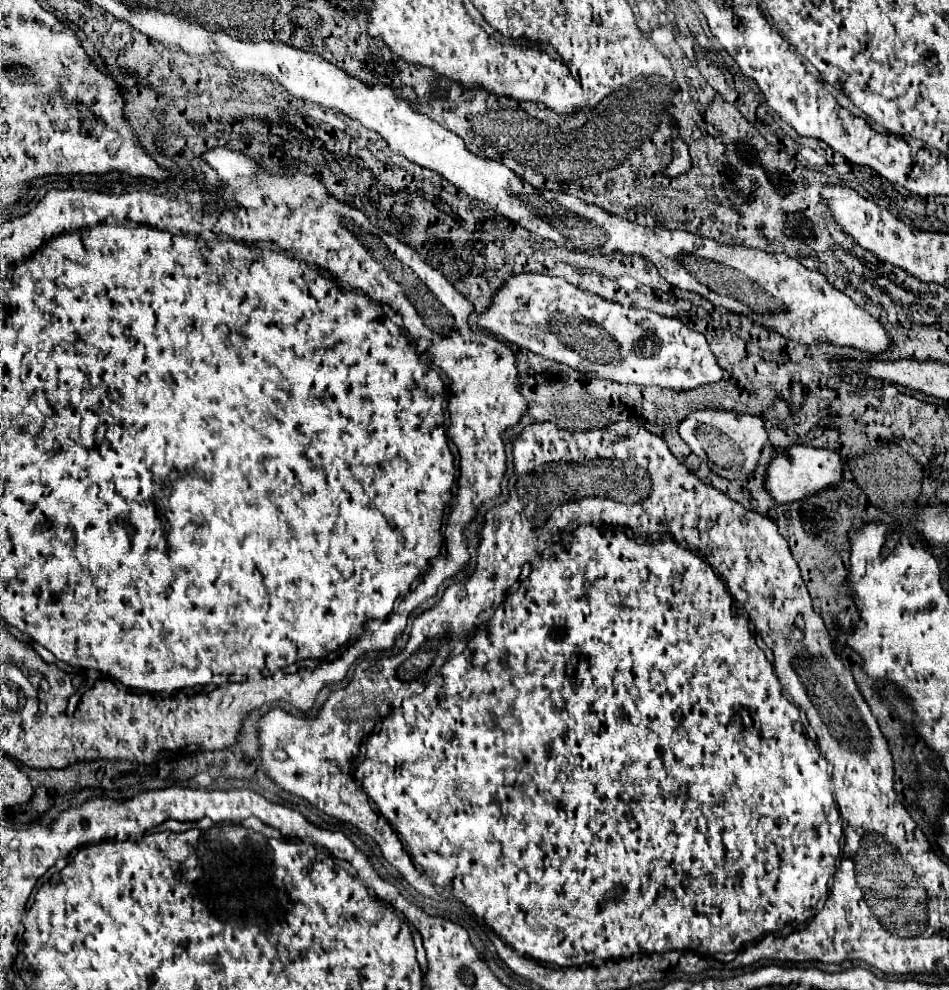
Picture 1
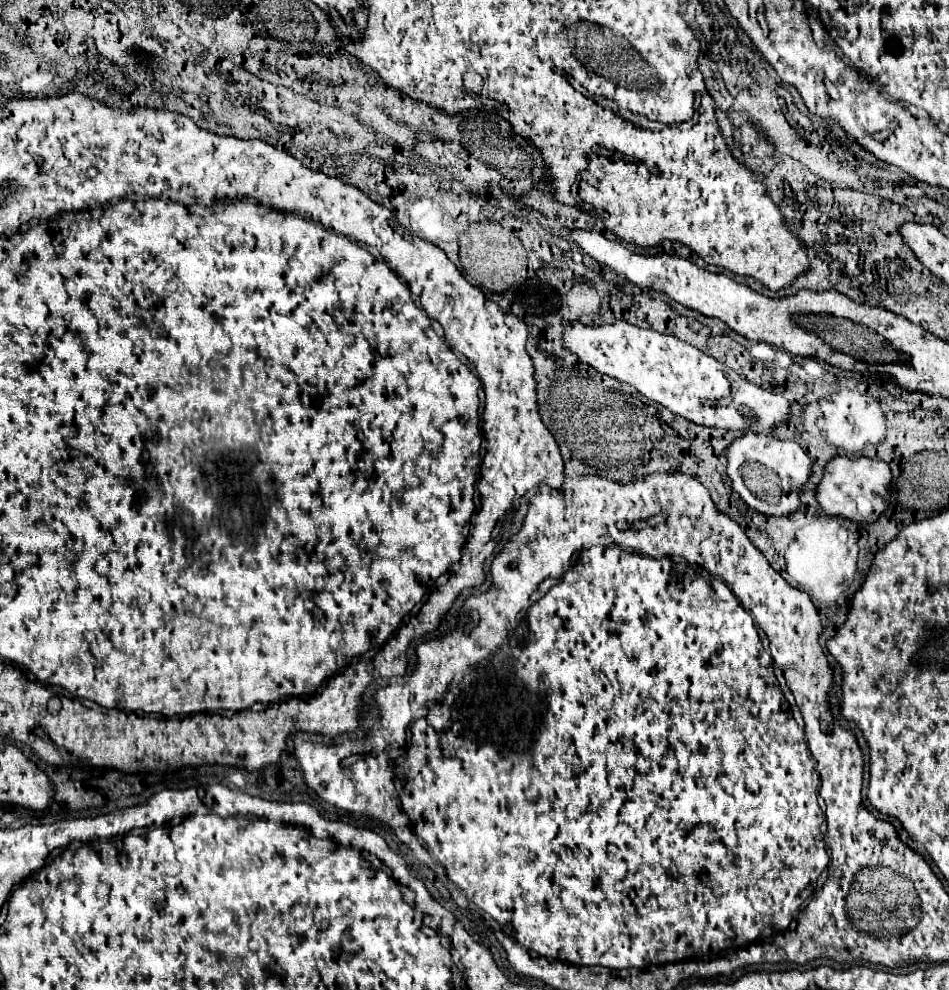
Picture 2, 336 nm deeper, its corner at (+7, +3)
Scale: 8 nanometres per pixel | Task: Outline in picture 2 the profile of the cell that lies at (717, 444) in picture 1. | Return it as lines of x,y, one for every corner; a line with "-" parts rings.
746,433
726,449
732,487
750,509
764,515
792,515
800,509
800,491
812,475
812,459
794,441
780,441
770,433

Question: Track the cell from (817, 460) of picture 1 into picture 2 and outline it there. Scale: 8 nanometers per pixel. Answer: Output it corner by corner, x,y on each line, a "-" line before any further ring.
834,457
824,471
824,477
818,485
816,499
820,507
828,515
846,517
856,523
874,523
890,505
890,485
892,485
892,469
884,461
858,457

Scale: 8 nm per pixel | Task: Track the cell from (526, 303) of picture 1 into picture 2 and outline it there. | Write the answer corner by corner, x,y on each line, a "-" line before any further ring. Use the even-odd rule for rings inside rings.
566,321
564,341
580,361
588,363
600,373
634,385
638,393
642,393
650,401
664,405
672,413
696,425
762,433
780,427
792,417
786,397
740,379
724,363
672,335
660,335
656,331
640,329
626,321
600,327
588,327
582,323
574,323
572,327
-
732,381
738,383
736,391
732,391

